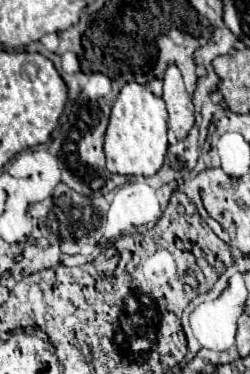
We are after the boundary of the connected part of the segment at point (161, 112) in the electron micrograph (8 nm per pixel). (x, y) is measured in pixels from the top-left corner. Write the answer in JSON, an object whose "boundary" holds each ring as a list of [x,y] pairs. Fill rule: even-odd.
{"boundary":[[[127,82],[109,116],[105,144],[107,170],[113,174],[133,174],[133,176],[153,176],[165,160],[167,152],[167,110],[159,96],[155,96],[145,84]]]}

